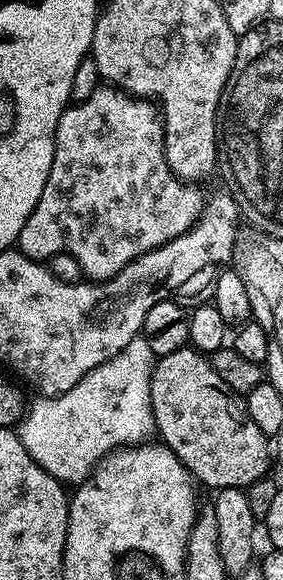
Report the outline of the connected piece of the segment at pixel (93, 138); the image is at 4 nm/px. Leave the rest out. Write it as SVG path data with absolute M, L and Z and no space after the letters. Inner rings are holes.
M98 88L87 101L68 105L57 124L53 168L49 168L49 180L45 180L45 189L41 191L41 200L37 200L37 208L33 208L29 220L25 220L25 228L21 228L17 249L36 260L50 260L55 254L68 254L77 260L77 264L81 264L88 279L102 280L117 276L117 272L121 272L121 268L128 266L133 259L148 254L150 250L156 250L158 246L164 246L169 240L185 233L199 218L201 197L195 191L198 189L183 183L172 173L167 164L167 155L163 152L163 136L161 114L154 105L145 100L136 100L113 88Z

